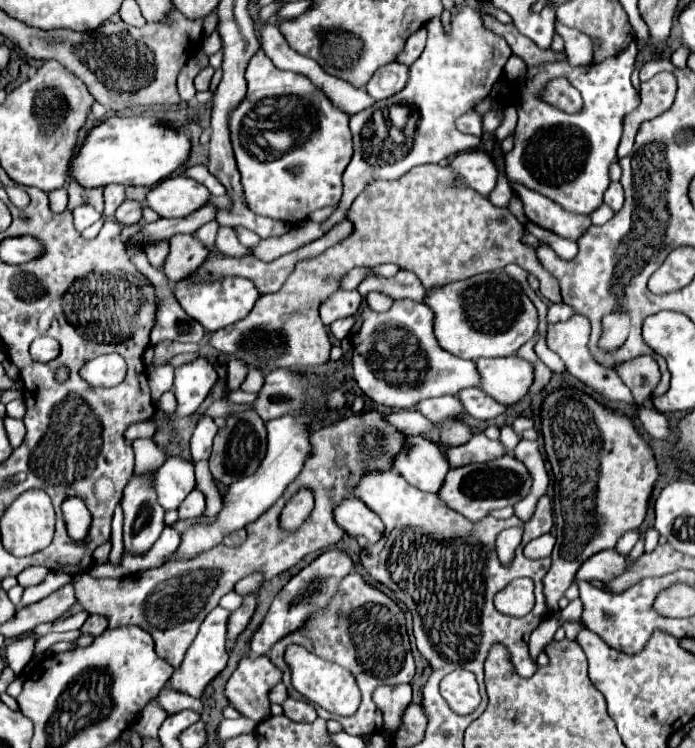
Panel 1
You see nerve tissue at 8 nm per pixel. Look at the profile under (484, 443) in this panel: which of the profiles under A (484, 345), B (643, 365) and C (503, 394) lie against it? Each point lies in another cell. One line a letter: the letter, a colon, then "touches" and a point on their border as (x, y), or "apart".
A: apart
B: apart
C: apart

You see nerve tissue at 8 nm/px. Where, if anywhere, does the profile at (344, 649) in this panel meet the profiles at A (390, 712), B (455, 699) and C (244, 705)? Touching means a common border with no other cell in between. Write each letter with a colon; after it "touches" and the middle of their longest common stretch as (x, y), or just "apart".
A: touches (377, 704)
B: apart
C: touches (277, 666)

